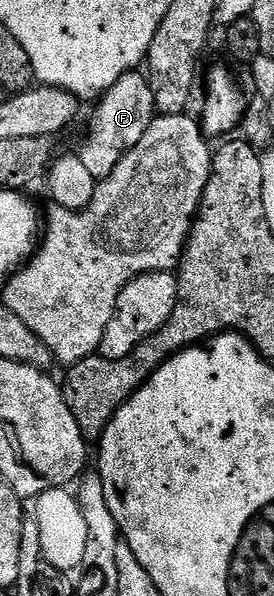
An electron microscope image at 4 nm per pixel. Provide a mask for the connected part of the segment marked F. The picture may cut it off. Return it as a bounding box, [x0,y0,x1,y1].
[78,71,158,179]

